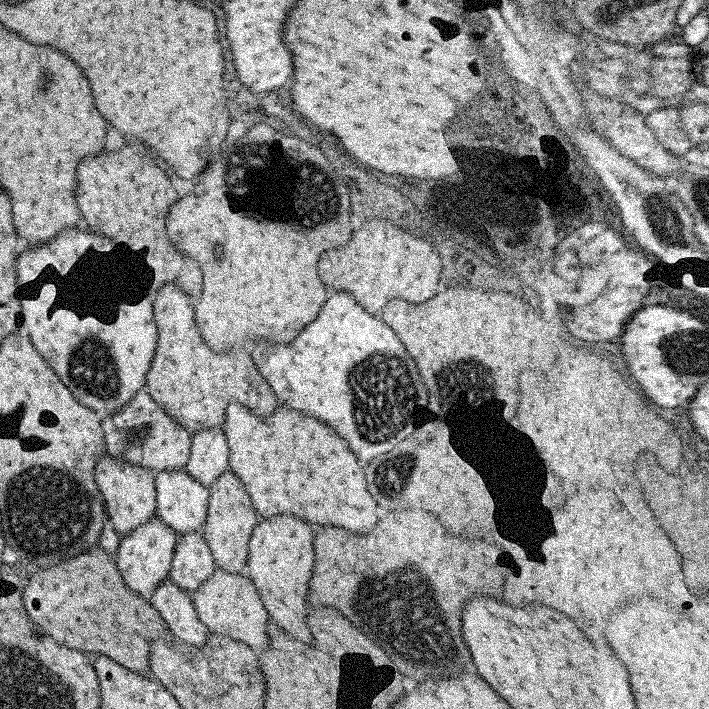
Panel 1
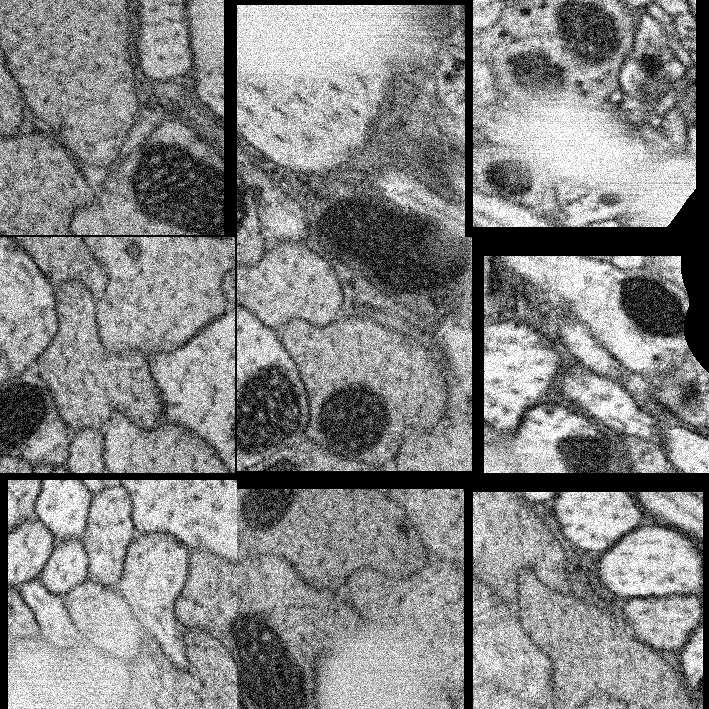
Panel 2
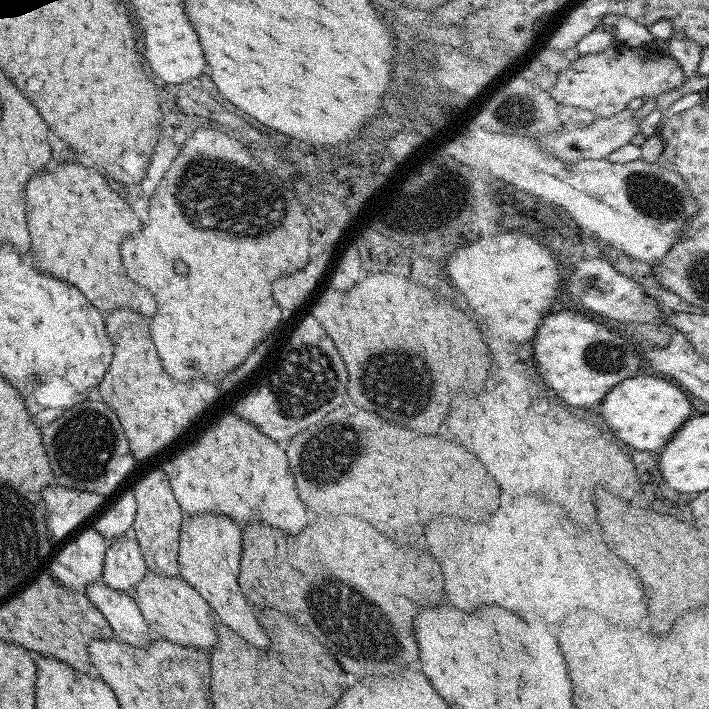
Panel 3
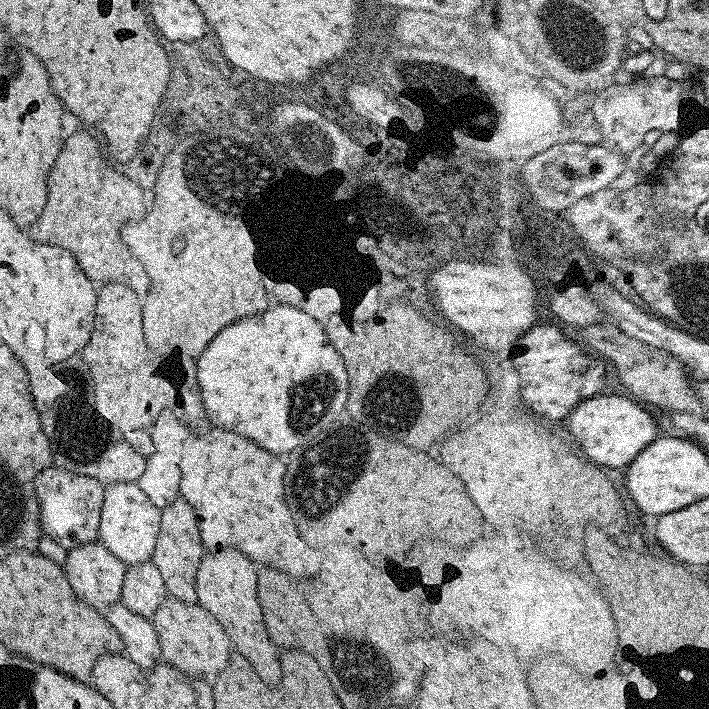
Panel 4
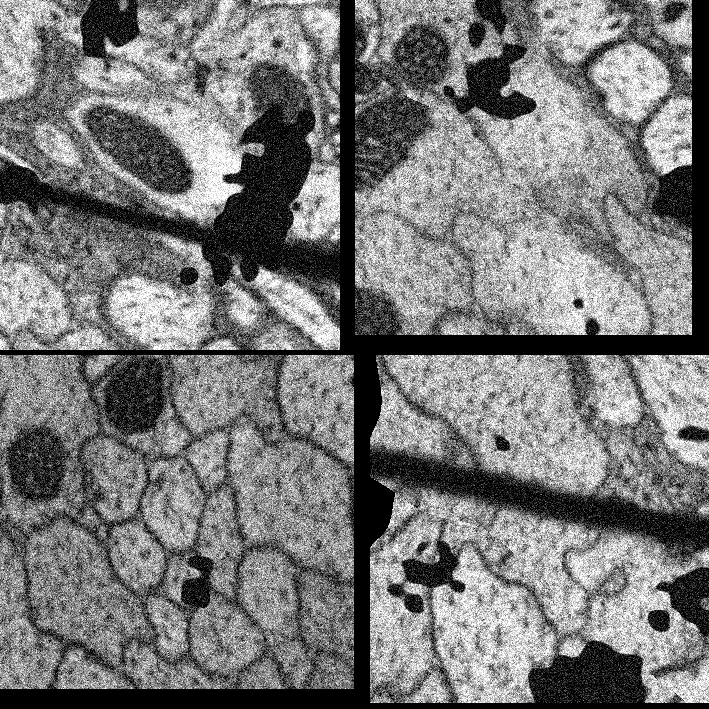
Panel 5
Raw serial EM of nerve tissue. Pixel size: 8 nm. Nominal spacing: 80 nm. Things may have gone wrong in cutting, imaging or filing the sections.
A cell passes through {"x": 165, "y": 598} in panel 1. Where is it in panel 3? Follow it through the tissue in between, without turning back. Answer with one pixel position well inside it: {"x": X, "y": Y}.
{"x": 118, "y": 609}

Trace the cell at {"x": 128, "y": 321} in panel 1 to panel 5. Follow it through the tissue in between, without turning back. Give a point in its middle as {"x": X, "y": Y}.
{"x": 496, "y": 646}

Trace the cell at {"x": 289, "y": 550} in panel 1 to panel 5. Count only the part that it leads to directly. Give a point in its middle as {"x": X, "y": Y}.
{"x": 265, "y": 586}

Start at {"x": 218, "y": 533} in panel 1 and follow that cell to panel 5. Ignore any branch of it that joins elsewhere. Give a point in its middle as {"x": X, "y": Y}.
{"x": 219, "y": 548}

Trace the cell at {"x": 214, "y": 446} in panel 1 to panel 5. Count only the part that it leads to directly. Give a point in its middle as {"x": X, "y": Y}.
{"x": 208, "y": 455}

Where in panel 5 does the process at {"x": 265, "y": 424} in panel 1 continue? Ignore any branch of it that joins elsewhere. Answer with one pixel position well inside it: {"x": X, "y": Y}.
{"x": 291, "y": 495}

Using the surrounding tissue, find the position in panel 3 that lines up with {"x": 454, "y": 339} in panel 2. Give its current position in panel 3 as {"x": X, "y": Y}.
{"x": 481, "y": 275}

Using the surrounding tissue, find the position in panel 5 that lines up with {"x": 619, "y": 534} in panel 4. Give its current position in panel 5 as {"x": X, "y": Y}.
{"x": 638, "y": 197}

